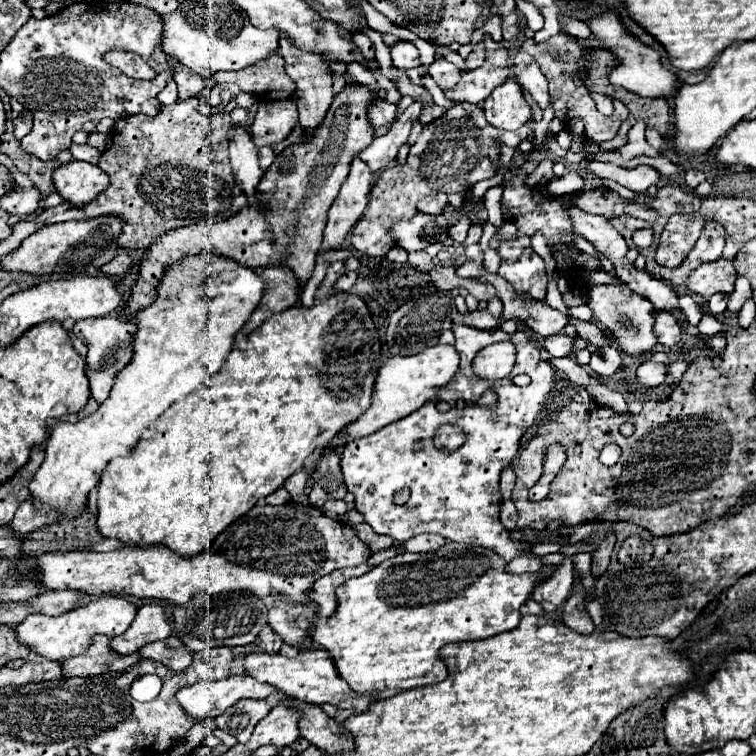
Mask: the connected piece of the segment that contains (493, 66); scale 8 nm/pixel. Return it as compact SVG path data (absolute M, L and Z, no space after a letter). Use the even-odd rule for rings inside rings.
M484 37L484 47L486 47L486 61L474 71L468 71L460 77L460 81L446 91L448 99L452 101L468 101L474 105L480 105L494 87L500 83L508 81L510 77L510 55L504 43L494 41L492 37Z

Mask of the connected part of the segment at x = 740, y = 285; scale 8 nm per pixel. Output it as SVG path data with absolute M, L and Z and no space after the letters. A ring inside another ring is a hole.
M738 277L738 279L736 279L736 289L728 295L728 309L730 309L730 311L740 311L740 307L742 307L744 301L750 297L750 293L752 293L750 283L748 283L746 279Z

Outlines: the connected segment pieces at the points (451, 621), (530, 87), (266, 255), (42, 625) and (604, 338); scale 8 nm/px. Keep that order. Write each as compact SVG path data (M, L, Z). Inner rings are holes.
M446 543L432 553L402 553L386 559L362 577L348 579L338 587L338 609L328 619L318 619L312 639L330 651L338 673L358 693L382 693L386 689L406 691L440 683L446 679L446 663L438 659L438 651L446 643L488 639L510 631L520 623L520 607L530 599L540 573L514 575L506 571L506 559L484 547L458 549Z
M518 51L514 57L514 71L516 71L516 81L532 95L532 99L540 105L540 109L546 109L550 101L548 81L542 75L538 63L534 63L534 57L530 57L524 51Z
M346 83L344 89L334 97L326 117L322 119L320 127L312 131L312 135L300 143L294 143L286 147L280 155L276 155L274 163L268 167L268 171L262 175L262 181L258 183L258 191L262 195L262 205L270 207L268 215L262 215L258 207L248 205L238 215L230 217L228 221L204 225L194 223L188 227L180 227L174 231L224 231L224 243L210 243L206 239L176 239L174 231L168 231L162 239L156 239L150 245L150 251L146 253L140 277L136 287L132 289L130 299L126 301L122 319L132 319L134 311L150 305L156 295L156 285L162 277L162 271L172 265L174 261L182 259L184 255L194 255L200 251L218 253L224 257L230 257L246 267L260 267L258 275L266 279L264 295L256 307L256 311L250 315L248 323L244 323L242 333L250 333L256 327L260 327L272 313L282 313L288 307L294 307L300 303L300 283L304 285L314 269L316 253L322 245L322 233L326 225L326 213L336 199L342 183L346 181L350 161L374 141L374 127L368 121L368 107L378 99L374 91L370 91L366 85L360 83Z
M102 595L82 607L76 607L68 613L62 613L58 617L48 617L48 615L28 615L18 627L18 639L20 643L28 645L30 651L40 653L46 659L54 659L54 661L62 661L74 655L82 655L86 653L86 647L90 647L90 639L94 635L108 635L108 637L116 637L120 633L124 633L130 623L134 621L136 615L136 605L130 603L124 597L118 595Z
M574 319L574 325L576 325L576 331L580 333L580 337L589 344L605 347L613 341L604 331L600 331L594 323Z

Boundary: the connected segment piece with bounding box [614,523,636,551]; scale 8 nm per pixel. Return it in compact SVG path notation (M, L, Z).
M616 523L614 525L614 535L618 537L618 543L616 543L616 551L618 551L618 547L620 547L620 543L626 539L626 537L630 537L630 535L634 535L634 523Z

